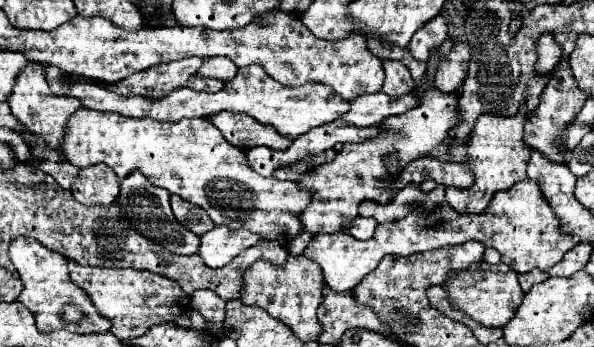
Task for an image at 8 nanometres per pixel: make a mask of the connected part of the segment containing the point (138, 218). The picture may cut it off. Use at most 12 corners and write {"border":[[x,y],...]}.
{"border":[[131,172],[117,204],[131,228],[173,254],[195,254],[169,192]]}

